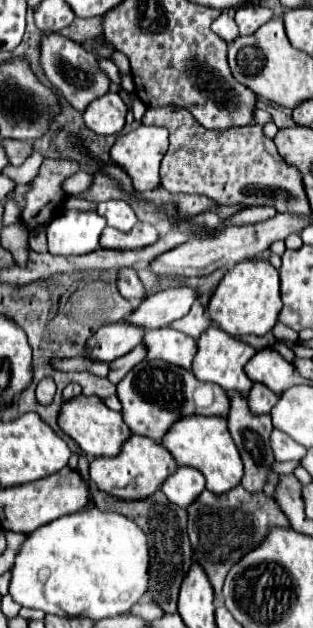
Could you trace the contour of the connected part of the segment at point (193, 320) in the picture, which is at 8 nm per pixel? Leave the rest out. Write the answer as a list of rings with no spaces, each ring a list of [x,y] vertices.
[[[195,301],[193,307],[191,307],[191,311],[189,311],[183,319],[177,319],[177,321],[173,323],[173,327],[175,327],[177,331],[181,331],[181,333],[185,333],[185,335],[189,335],[189,337],[193,337],[193,339],[197,339],[207,327],[211,327],[211,319],[209,319],[209,315],[205,313],[205,307]]]

